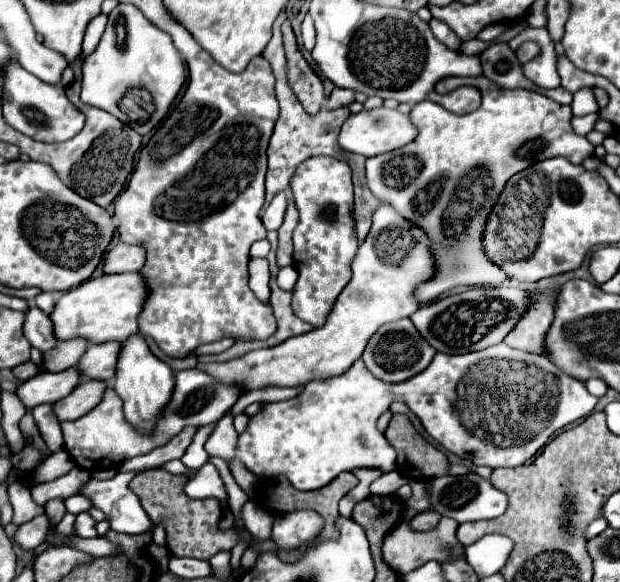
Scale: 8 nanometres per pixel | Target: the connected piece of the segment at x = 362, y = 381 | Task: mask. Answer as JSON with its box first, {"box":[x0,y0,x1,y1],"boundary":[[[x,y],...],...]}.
{"box":[238,343,598,491],"boundary":[[[496,343],[488,349],[464,355],[436,353],[432,363],[422,373],[400,383],[386,383],[374,377],[364,367],[362,359],[358,359],[342,375],[330,377],[328,381],[310,381],[294,399],[266,403],[260,413],[250,417],[248,429],[240,435],[238,459],[246,465],[248,471],[262,479],[286,475],[286,479],[300,491],[320,489],[328,485],[328,481],[332,481],[338,473],[354,471],[356,467],[378,467],[386,473],[386,467],[382,467],[382,453],[368,451],[368,441],[374,441],[376,437],[376,419],[394,401],[402,401],[410,407],[410,411],[416,411],[416,417],[424,429],[428,429],[428,435],[460,459],[470,459],[474,465],[488,465],[492,469],[520,467],[532,459],[556,431],[590,415],[598,403],[598,399],[588,393],[584,383],[554,371],[558,369],[550,365],[546,357],[518,351],[504,343]]]}

